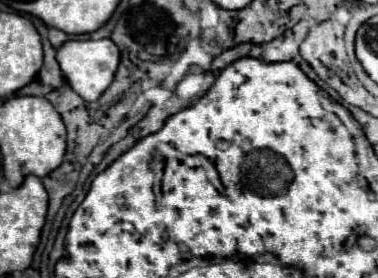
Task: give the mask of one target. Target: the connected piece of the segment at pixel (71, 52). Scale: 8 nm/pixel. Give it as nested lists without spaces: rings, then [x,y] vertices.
[[[100,39],[100,41],[66,41],[62,47],[58,47],[56,61],[60,63],[62,73],[66,75],[70,87],[86,101],[96,101],[112,83],[116,67],[120,63],[120,53],[118,47],[110,39]]]

